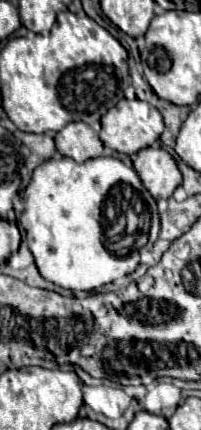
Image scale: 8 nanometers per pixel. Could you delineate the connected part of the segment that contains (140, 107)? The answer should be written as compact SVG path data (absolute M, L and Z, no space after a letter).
M122 100L116 106L112 106L104 116L102 116L102 130L100 130L100 140L104 142L104 146L122 152L122 154L134 154L142 148L154 146L160 138L160 134L164 132L164 122L162 122L162 114L150 106L148 102L142 100Z

